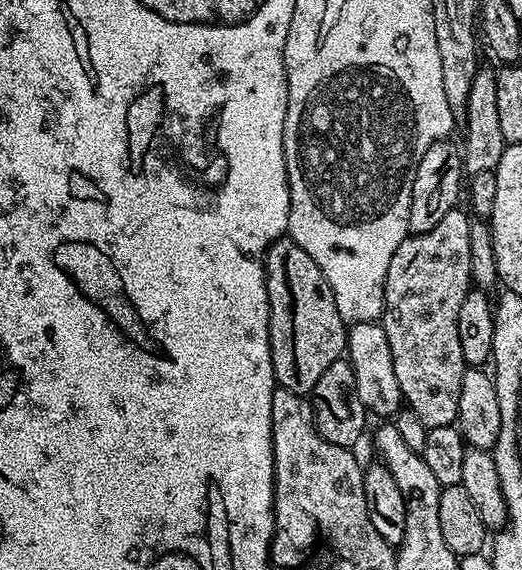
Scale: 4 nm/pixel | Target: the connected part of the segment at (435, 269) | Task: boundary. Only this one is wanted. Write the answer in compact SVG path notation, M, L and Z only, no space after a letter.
M456 208L450 210L438 224L433 228L429 228L429 232L411 234L405 240L401 240L401 248L397 248L397 252L393 252L393 260L389 260L389 272L385 276L385 304L383 305L381 325L385 336L389 336L389 352L393 352L393 372L397 376L397 384L401 384L406 409L412 410L421 419L421 424L425 424L428 430L450 426L459 416L457 404L461 400L461 380L463 379L465 363L461 356L461 339L457 336L457 312L461 312L461 304L465 301L465 296L473 289L471 253L469 252L471 224L472 219L466 209Z

